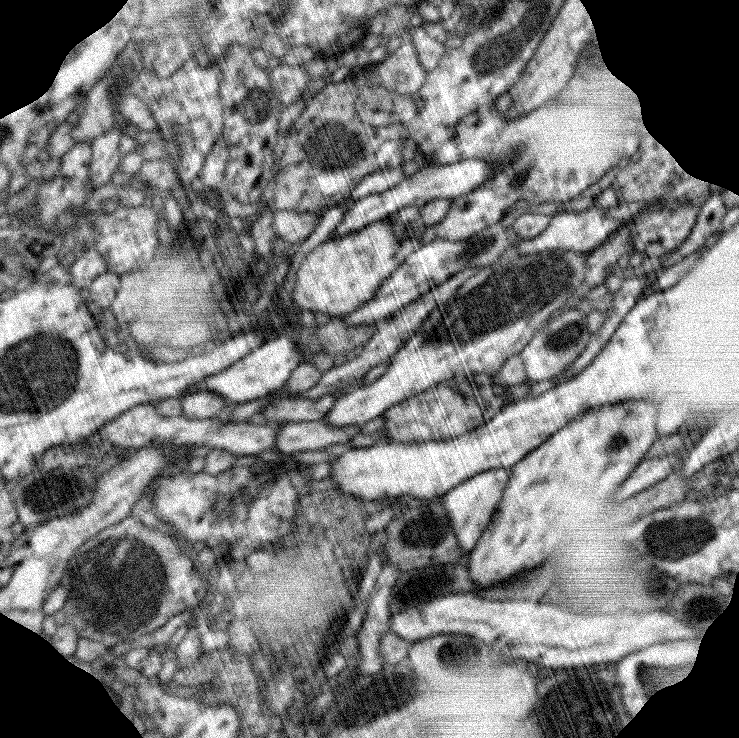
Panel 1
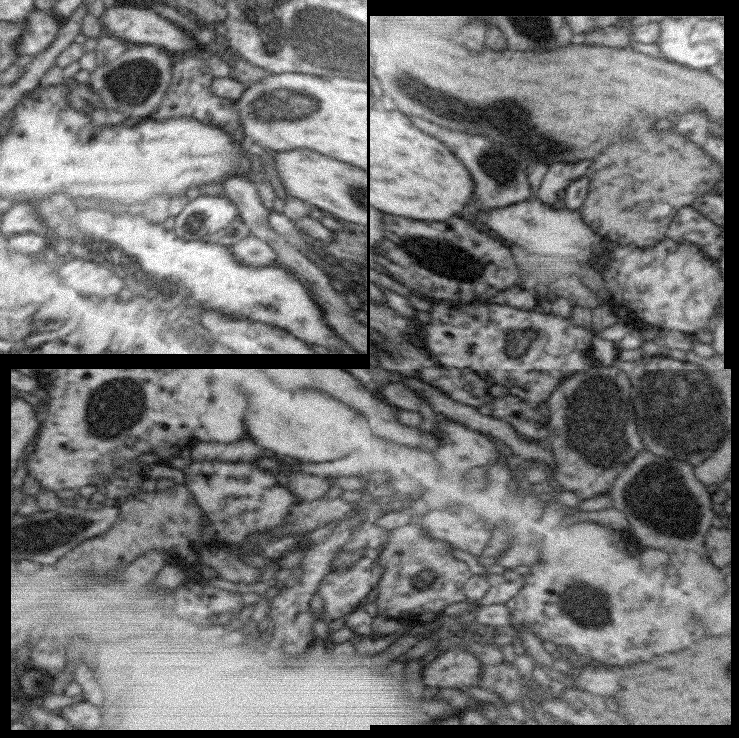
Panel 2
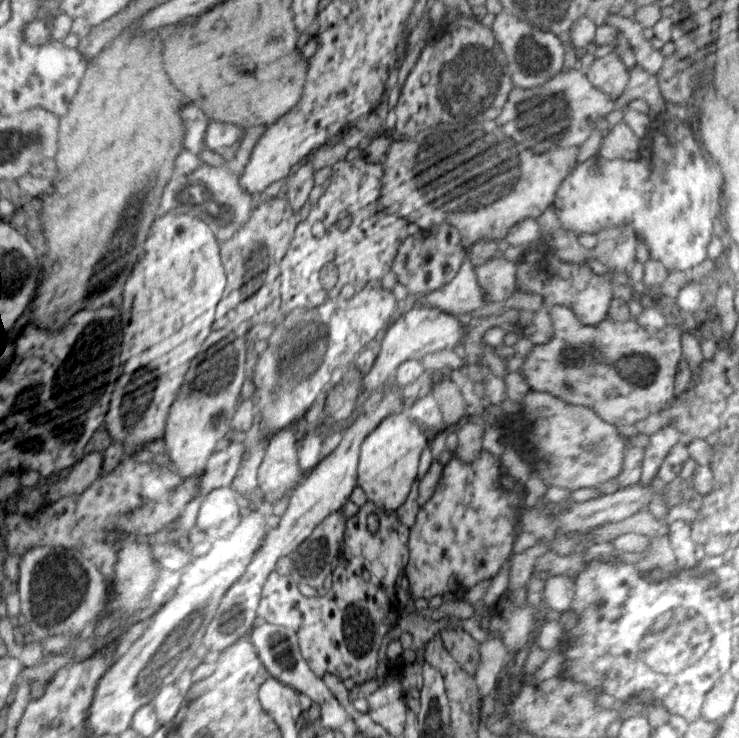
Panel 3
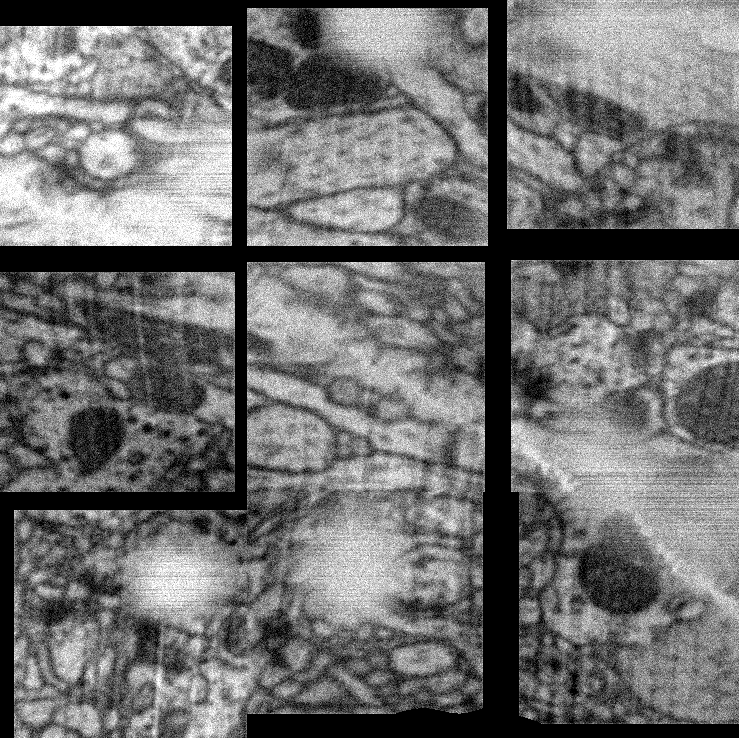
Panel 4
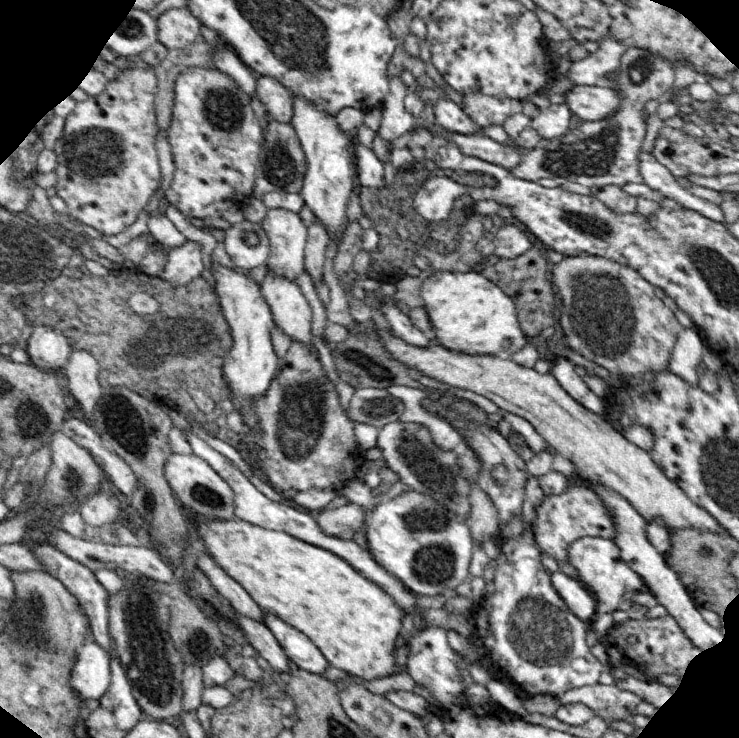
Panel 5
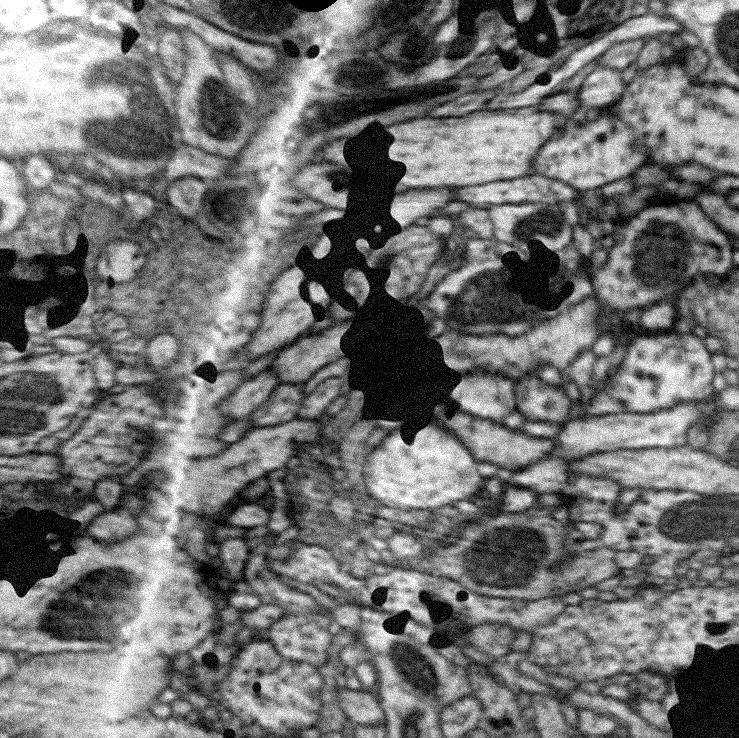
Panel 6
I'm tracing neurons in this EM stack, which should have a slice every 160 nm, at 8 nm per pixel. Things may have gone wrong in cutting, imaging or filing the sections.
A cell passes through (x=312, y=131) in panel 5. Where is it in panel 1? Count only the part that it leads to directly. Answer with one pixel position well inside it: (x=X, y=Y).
(x=261, y=372)

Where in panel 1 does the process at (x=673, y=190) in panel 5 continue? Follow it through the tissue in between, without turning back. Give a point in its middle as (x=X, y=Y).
(x=174, y=48)

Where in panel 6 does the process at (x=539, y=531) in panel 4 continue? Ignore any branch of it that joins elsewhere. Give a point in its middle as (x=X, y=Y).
(x=259, y=577)

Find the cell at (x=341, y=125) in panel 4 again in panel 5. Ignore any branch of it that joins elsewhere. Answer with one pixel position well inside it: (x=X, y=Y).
(x=312, y=590)

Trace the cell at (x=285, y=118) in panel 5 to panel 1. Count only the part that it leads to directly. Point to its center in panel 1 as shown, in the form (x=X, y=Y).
(x=142, y=424)

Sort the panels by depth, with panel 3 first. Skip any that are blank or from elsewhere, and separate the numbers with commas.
3, 2, 4, 1, 6, 5

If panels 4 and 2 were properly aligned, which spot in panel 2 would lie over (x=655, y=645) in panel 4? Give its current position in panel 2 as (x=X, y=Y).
(x=632, y=669)

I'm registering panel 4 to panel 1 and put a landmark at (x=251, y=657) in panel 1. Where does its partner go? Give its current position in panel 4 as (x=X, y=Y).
(x=701, y=279)

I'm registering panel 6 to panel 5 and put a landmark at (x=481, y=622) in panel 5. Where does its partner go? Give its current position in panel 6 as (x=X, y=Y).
(x=605, y=218)

